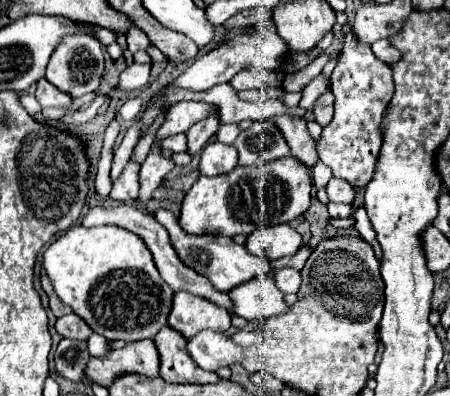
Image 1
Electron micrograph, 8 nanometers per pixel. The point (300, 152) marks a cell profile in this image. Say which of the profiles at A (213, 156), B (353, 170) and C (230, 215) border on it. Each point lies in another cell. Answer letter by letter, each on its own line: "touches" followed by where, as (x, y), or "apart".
A: apart
B: touches (317, 151)
C: touches (300, 161)

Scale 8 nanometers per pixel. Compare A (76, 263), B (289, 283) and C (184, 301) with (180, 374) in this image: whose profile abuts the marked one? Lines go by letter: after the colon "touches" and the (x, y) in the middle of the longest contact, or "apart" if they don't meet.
A: touches (159, 330)
B: apart
C: touches (177, 331)

